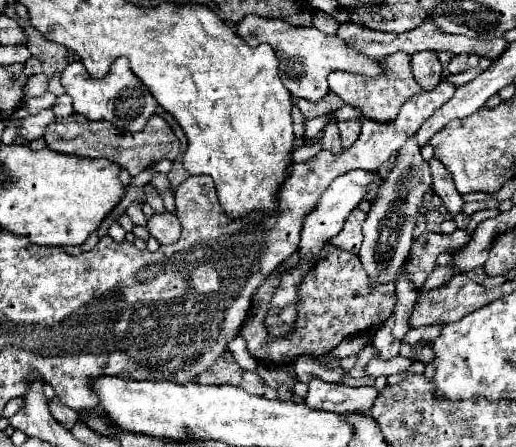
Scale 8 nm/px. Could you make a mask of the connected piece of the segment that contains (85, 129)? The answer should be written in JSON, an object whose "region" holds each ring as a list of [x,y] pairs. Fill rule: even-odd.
{"region":[[[71,114],[67,118],[57,118],[53,120],[45,134],[43,140],[47,148],[59,152],[59,154],[69,154],[69,156],[83,156],[83,158],[107,158],[123,166],[131,176],[137,176],[141,170],[151,166],[157,160],[175,160],[179,154],[179,140],[169,128],[169,124],[161,116],[153,116],[143,132],[123,132],[115,128],[113,124],[107,122],[91,122],[85,116]]]}

